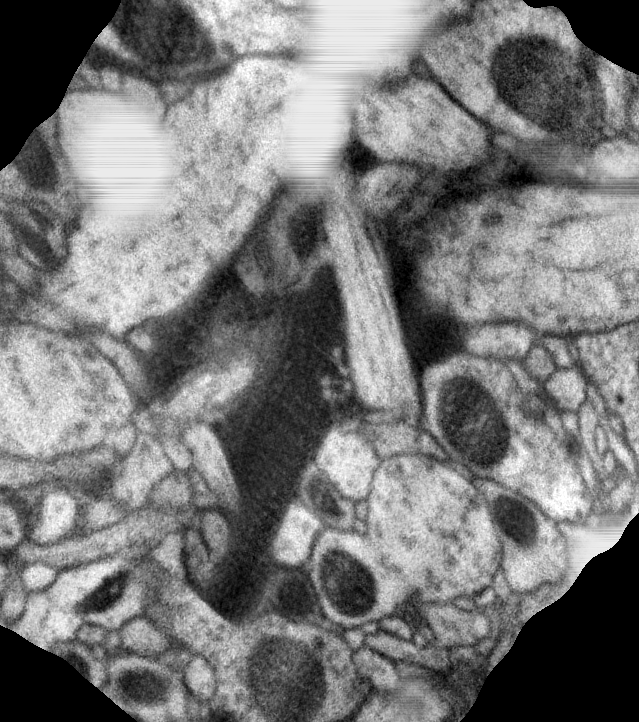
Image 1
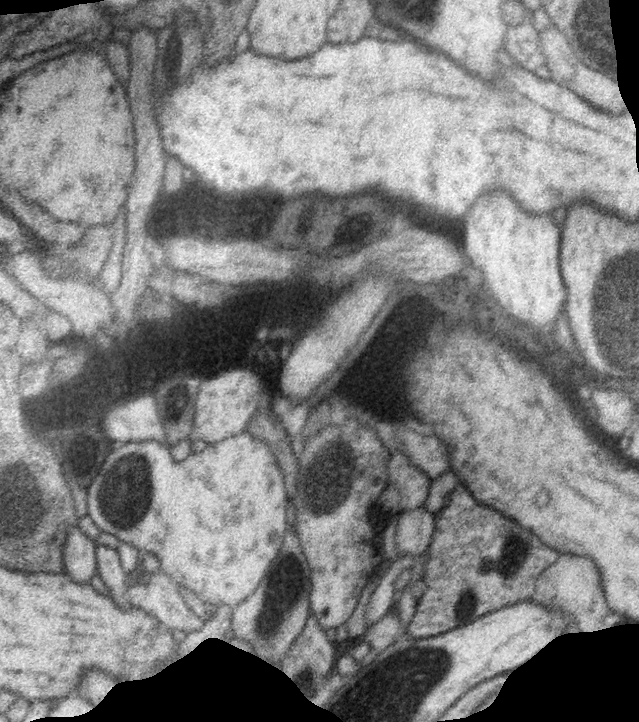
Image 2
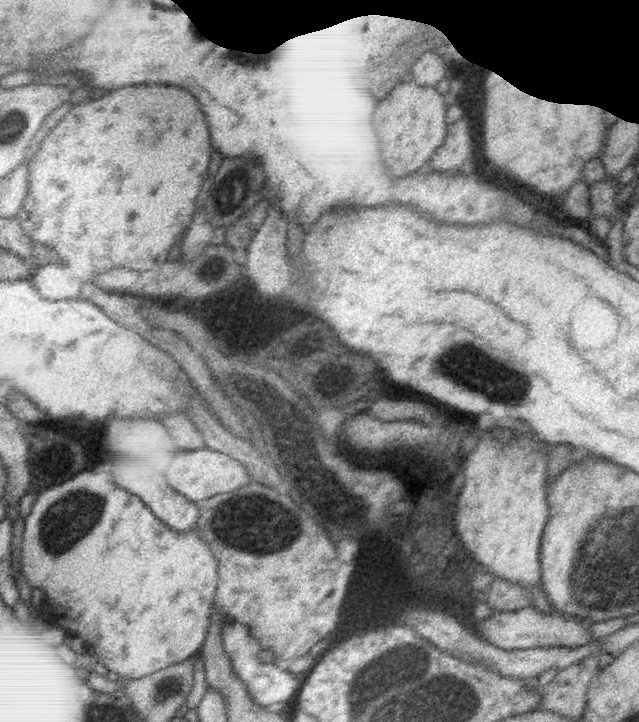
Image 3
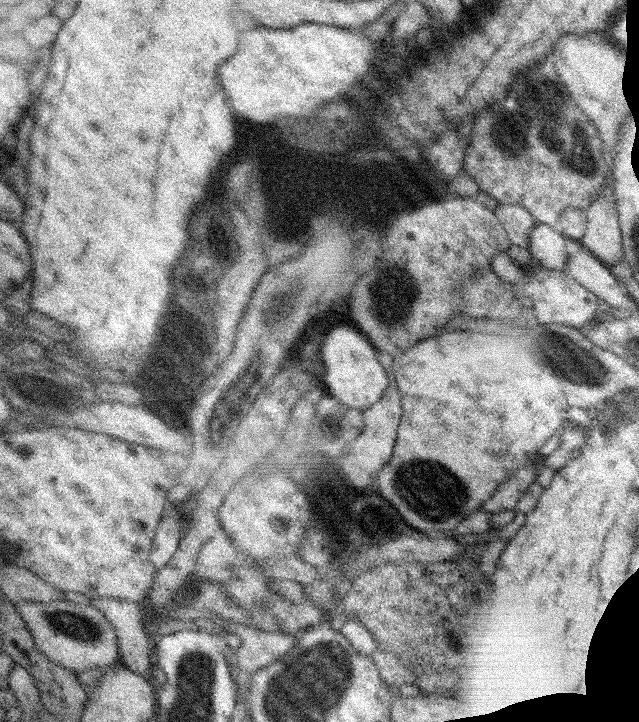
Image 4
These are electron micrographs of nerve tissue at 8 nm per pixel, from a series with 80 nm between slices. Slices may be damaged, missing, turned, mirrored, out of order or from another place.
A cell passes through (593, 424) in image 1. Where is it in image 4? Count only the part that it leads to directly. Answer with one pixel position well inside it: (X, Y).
(589, 270)

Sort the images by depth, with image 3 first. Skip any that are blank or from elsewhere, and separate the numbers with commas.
3, 4, 2, 1

